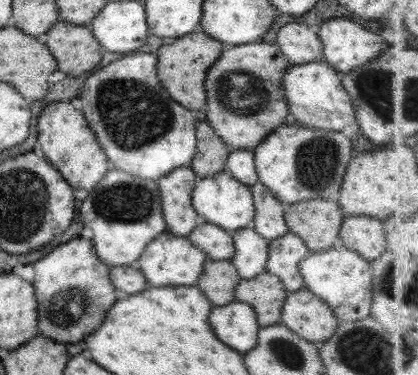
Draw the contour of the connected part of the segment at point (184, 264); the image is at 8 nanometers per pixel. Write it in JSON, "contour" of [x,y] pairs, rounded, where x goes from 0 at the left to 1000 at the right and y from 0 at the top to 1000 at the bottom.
{"contour":[[[388,619],[364,635],[340,677],[330,683],[325,709],[340,723],[354,765],[388,763],[464,763],[469,741],[478,736],[483,709],[495,693],[493,680],[469,661],[445,632],[416,629],[402,619]]]}

